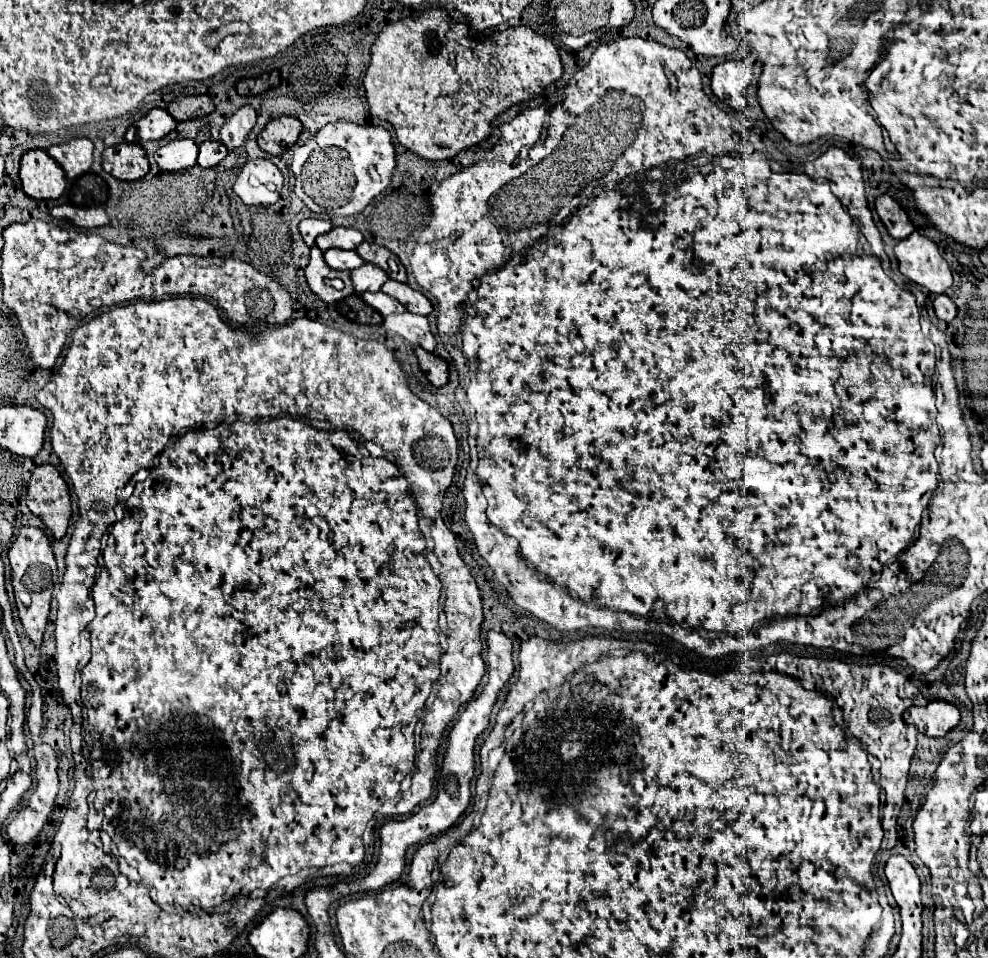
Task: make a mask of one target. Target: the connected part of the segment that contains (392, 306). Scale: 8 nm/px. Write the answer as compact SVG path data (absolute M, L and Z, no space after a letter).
M365 292L363 294L365 302L369 306L373 306L375 310L379 310L381 314L397 314L397 312L405 312L405 306L401 302L397 302L395 298L383 294L383 292Z

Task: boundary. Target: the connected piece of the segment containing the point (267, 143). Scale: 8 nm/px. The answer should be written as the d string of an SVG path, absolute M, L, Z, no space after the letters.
M281 116L281 118L273 118L263 132L257 136L257 144L271 156L277 156L281 152L285 152L287 148L291 148L299 134L301 134L301 122L297 118L291 116Z

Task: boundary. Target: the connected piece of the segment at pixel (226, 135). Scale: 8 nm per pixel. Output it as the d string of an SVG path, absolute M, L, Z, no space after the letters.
M241 106L235 114L227 116L225 124L221 126L221 142L229 148L235 150L245 142L245 136L249 130L255 126L255 110L251 106Z

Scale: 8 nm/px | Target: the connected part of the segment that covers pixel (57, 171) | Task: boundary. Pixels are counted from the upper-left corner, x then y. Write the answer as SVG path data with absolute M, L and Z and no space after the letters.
M41 148L23 154L19 176L25 194L37 200L59 198L65 190L65 172L61 172L61 166Z

